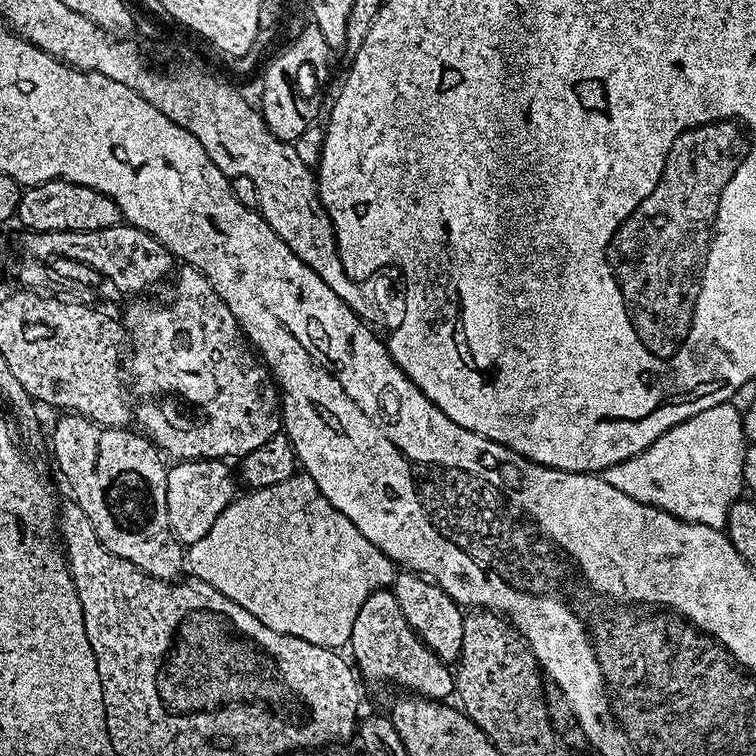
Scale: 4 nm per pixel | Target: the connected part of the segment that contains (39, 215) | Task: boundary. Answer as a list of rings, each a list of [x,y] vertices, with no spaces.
[[[51,180],[45,184],[34,184],[25,187],[20,193],[15,219],[20,219],[21,229],[29,232],[58,232],[62,230],[106,230],[106,226],[121,223],[122,217],[118,206],[106,194],[90,190],[86,186],[71,184],[65,180]]]

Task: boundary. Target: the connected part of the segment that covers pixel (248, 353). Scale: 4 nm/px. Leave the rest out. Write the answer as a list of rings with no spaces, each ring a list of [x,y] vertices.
[[[187,266],[181,267],[180,277],[179,272],[175,277],[176,280],[176,293],[172,296],[172,301],[169,304],[155,304],[152,300],[136,300],[132,305],[129,306],[128,309],[124,312],[124,318],[122,317],[123,327],[126,329],[126,340],[127,343],[132,343],[132,388],[130,384],[130,412],[134,417],[134,424],[136,420],[135,427],[139,429],[143,435],[147,436],[149,440],[152,441],[153,444],[156,445],[157,448],[160,449],[161,453],[165,457],[171,458],[173,461],[179,462],[182,460],[223,460],[227,461],[229,459],[228,456],[233,456],[233,458],[239,458],[241,456],[245,456],[246,454],[250,454],[254,450],[258,450],[258,446],[262,446],[266,442],[270,442],[270,438],[274,438],[281,431],[282,428],[282,409],[280,407],[280,393],[276,387],[276,382],[272,378],[271,372],[268,371],[268,368],[265,364],[262,363],[259,355],[254,351],[251,344],[248,342],[247,336],[245,336],[244,332],[240,328],[240,323],[234,318],[234,314],[230,314],[230,306],[226,306],[226,302],[222,302],[222,298],[217,292],[214,290],[214,286],[210,286],[210,282],[204,276],[200,275],[200,271],[196,268],[189,268]]]

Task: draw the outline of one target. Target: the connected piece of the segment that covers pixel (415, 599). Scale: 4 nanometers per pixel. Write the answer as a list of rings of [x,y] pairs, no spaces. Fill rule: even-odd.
[[[400,570],[396,573],[396,581],[391,586],[396,601],[399,602],[399,609],[403,617],[424,645],[428,646],[435,656],[447,664],[455,663],[462,651],[462,639],[464,631],[463,609],[445,594],[444,591],[431,580],[416,572]]]

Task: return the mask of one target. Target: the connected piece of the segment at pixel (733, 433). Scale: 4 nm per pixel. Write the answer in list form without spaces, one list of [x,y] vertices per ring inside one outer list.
[[[729,402],[714,406],[710,410],[702,410],[702,414],[694,414],[694,418],[674,426],[668,432],[663,432],[645,452],[605,468],[602,475],[606,482],[610,482],[610,486],[614,486],[614,490],[622,490],[622,494],[643,504],[649,504],[651,508],[660,508],[689,524],[723,529],[728,523],[730,506],[741,499],[740,490],[745,487],[743,480],[745,447],[742,414]]]

